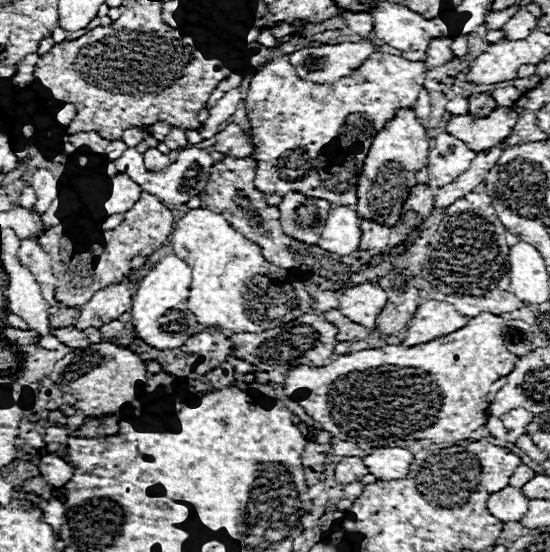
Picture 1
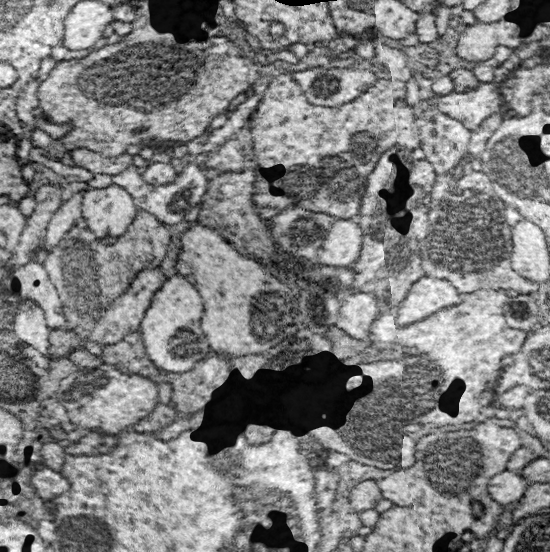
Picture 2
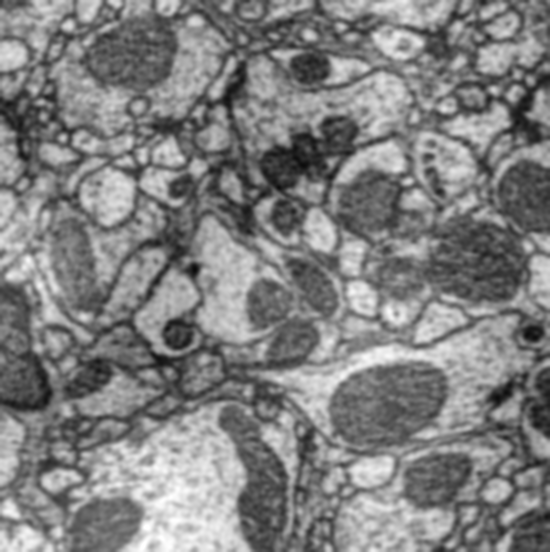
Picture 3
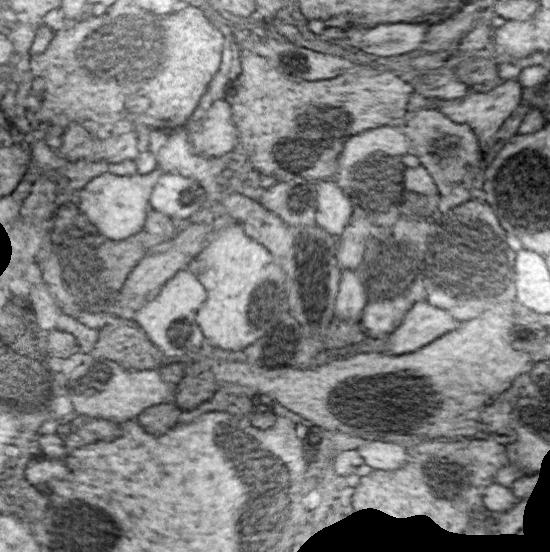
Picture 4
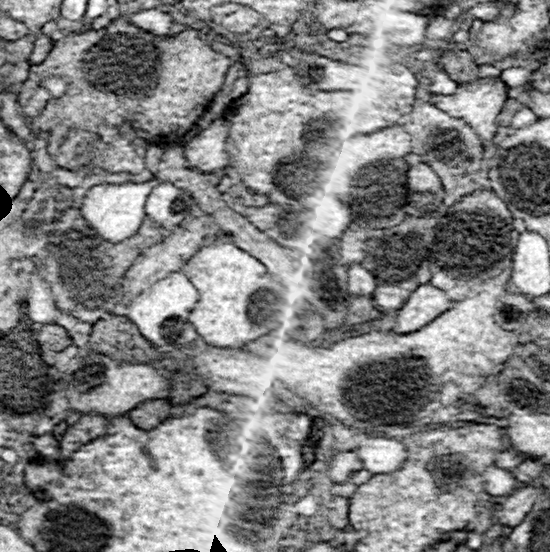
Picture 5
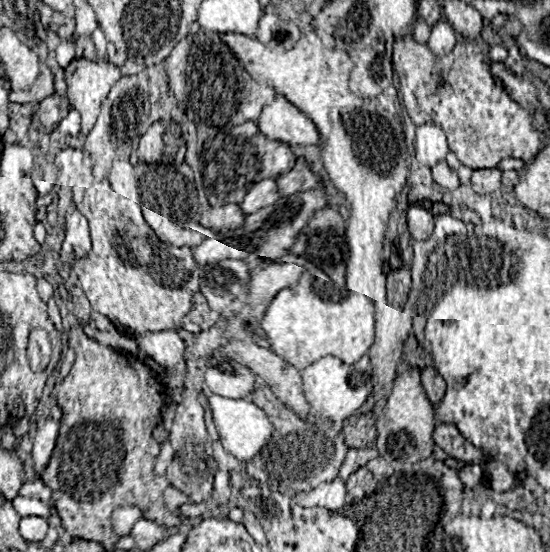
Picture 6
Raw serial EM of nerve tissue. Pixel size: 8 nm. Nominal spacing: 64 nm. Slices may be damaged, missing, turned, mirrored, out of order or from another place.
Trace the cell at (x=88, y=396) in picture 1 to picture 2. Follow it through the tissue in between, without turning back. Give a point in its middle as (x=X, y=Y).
(x=100, y=400)

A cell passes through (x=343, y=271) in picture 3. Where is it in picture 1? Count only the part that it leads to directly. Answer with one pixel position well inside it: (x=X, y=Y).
(x=374, y=238)

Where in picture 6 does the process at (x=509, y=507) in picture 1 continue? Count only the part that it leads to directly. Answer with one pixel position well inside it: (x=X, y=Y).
(x=441, y=41)

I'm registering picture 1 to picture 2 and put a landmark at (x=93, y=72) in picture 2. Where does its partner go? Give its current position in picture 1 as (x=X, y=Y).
(x=87, y=52)

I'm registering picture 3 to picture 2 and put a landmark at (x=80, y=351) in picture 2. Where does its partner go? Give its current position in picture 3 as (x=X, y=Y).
(x=77, y=347)

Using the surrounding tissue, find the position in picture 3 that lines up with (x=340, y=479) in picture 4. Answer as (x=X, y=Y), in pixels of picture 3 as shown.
(x=322, y=498)

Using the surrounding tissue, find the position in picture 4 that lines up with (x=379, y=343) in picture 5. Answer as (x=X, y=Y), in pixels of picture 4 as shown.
(x=367, y=365)

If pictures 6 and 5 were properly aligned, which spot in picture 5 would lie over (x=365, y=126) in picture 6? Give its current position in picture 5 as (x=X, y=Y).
(x=403, y=382)

